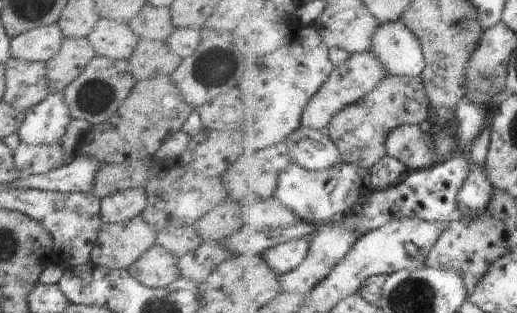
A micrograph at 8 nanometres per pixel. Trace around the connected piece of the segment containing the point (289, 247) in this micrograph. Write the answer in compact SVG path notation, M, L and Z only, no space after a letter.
M306 239L279 244L277 248L271 248L263 257L273 270L285 275L297 270L306 261L311 251L312 242Z

